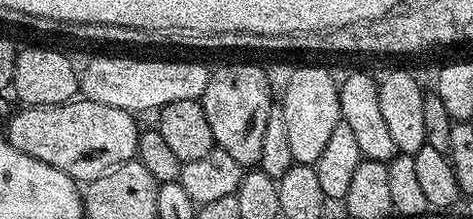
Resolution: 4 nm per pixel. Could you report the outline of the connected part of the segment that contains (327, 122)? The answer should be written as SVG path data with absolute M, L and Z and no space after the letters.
M300 66L284 86L284 138L293 163L310 166L322 156L330 132L341 125L340 87L324 66Z

